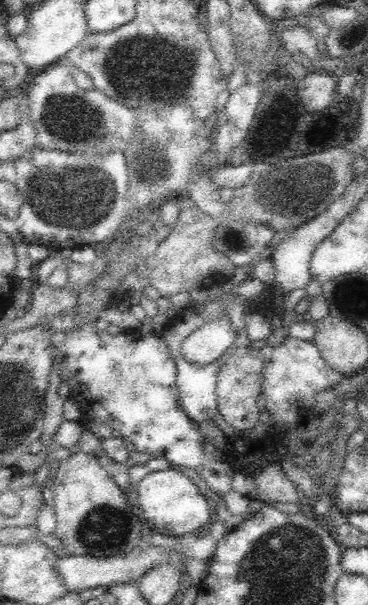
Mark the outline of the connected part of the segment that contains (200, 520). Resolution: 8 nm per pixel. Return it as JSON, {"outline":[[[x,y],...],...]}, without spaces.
{"outline":[[[176,470],[150,472],[142,480],[134,484],[135,493],[132,496],[144,520],[152,530],[164,536],[186,536],[200,533],[211,523],[213,506],[198,486],[184,474]]]}

